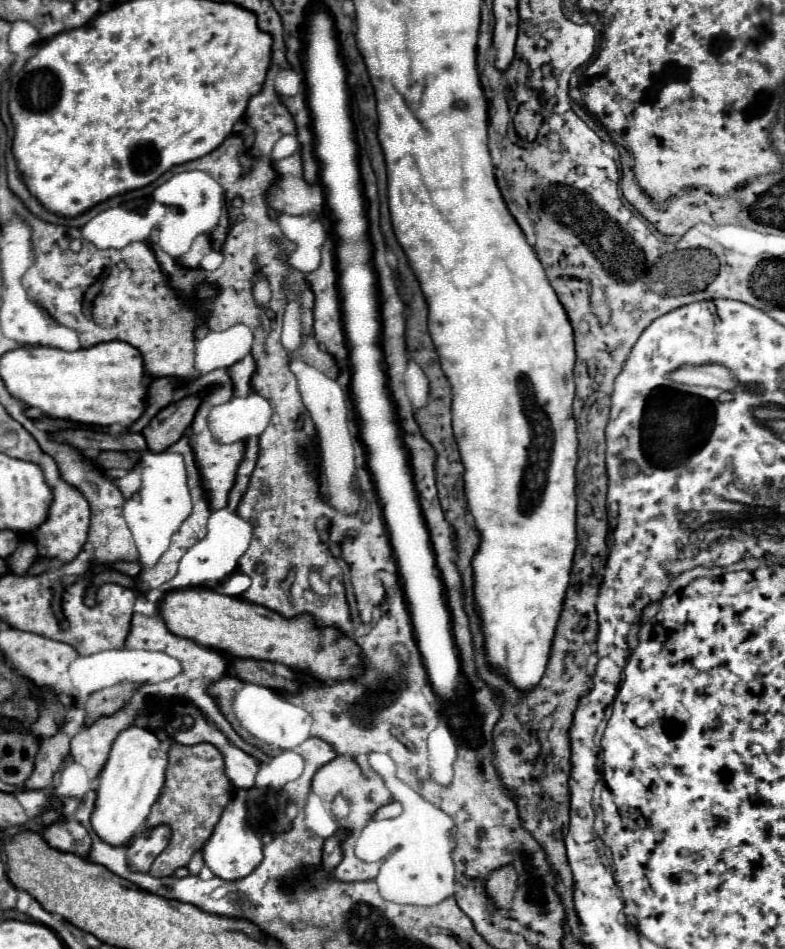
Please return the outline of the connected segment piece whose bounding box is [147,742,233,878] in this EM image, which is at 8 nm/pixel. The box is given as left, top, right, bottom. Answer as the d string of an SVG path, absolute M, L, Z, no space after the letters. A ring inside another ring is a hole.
M195 744L195 746L175 746L167 750L167 780L159 800L153 804L147 818L147 828L167 824L171 828L171 840L167 848L155 858L149 874L155 878L171 876L177 868L187 866L191 856L201 850L203 842L211 836L223 808L233 796L233 784L225 776L223 756L213 744Z

